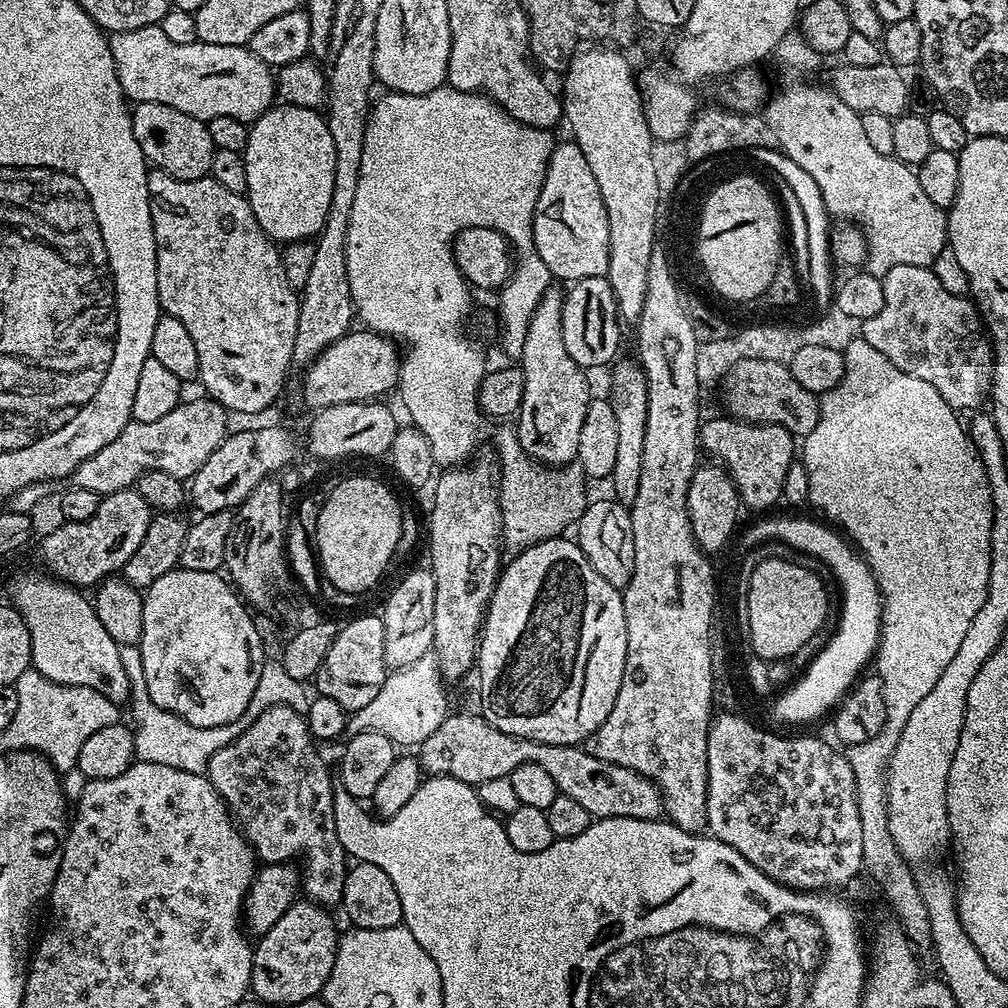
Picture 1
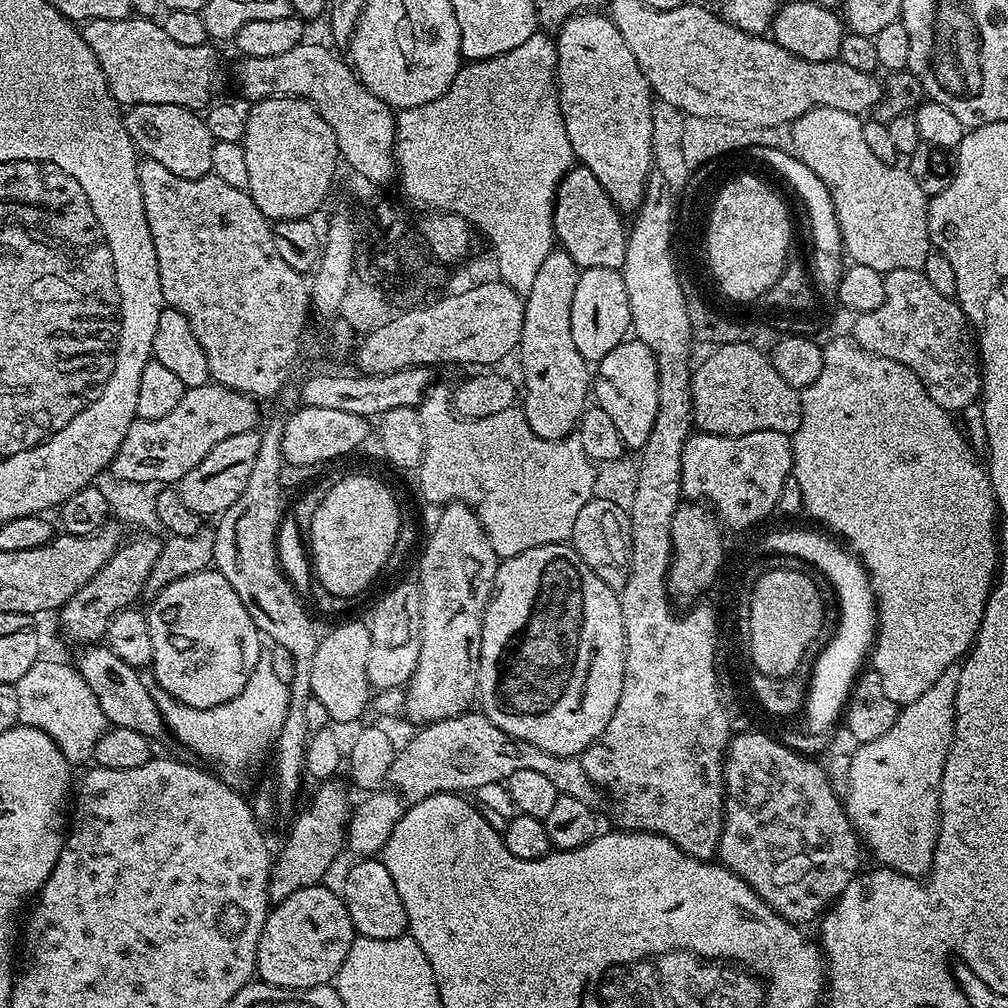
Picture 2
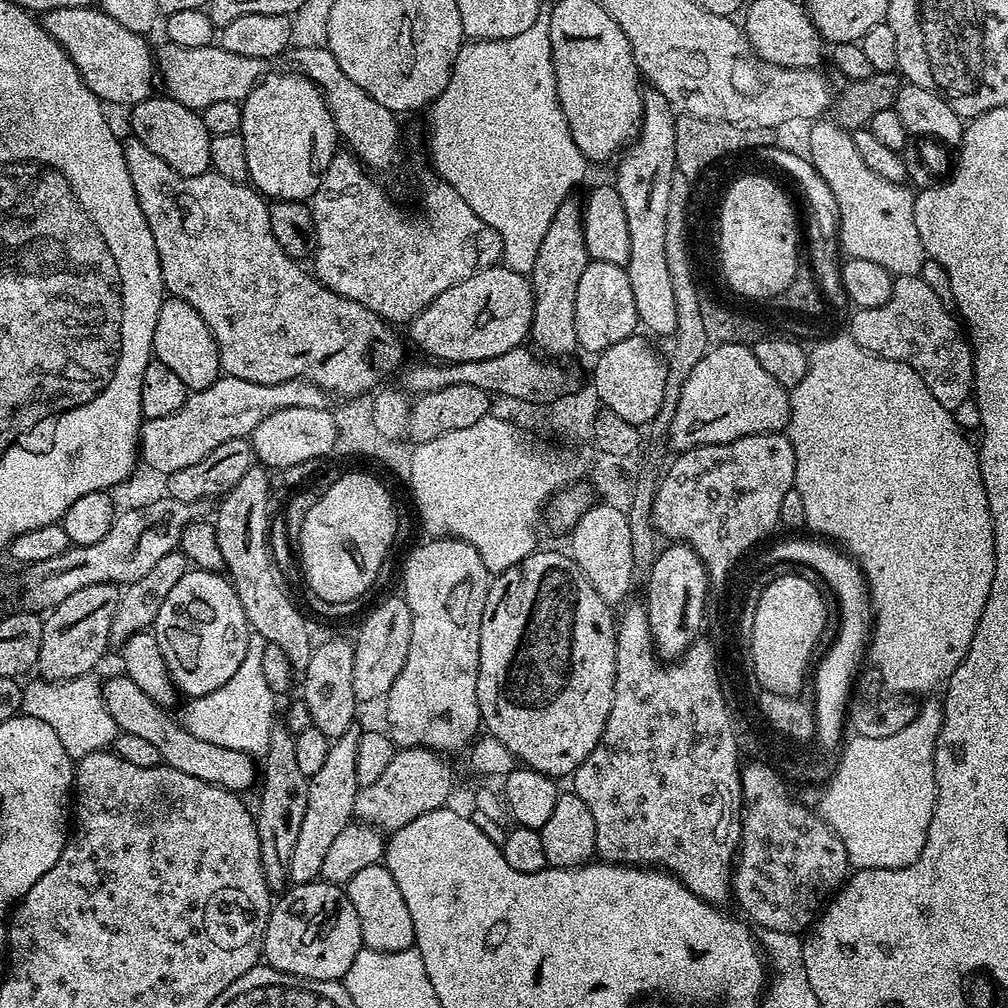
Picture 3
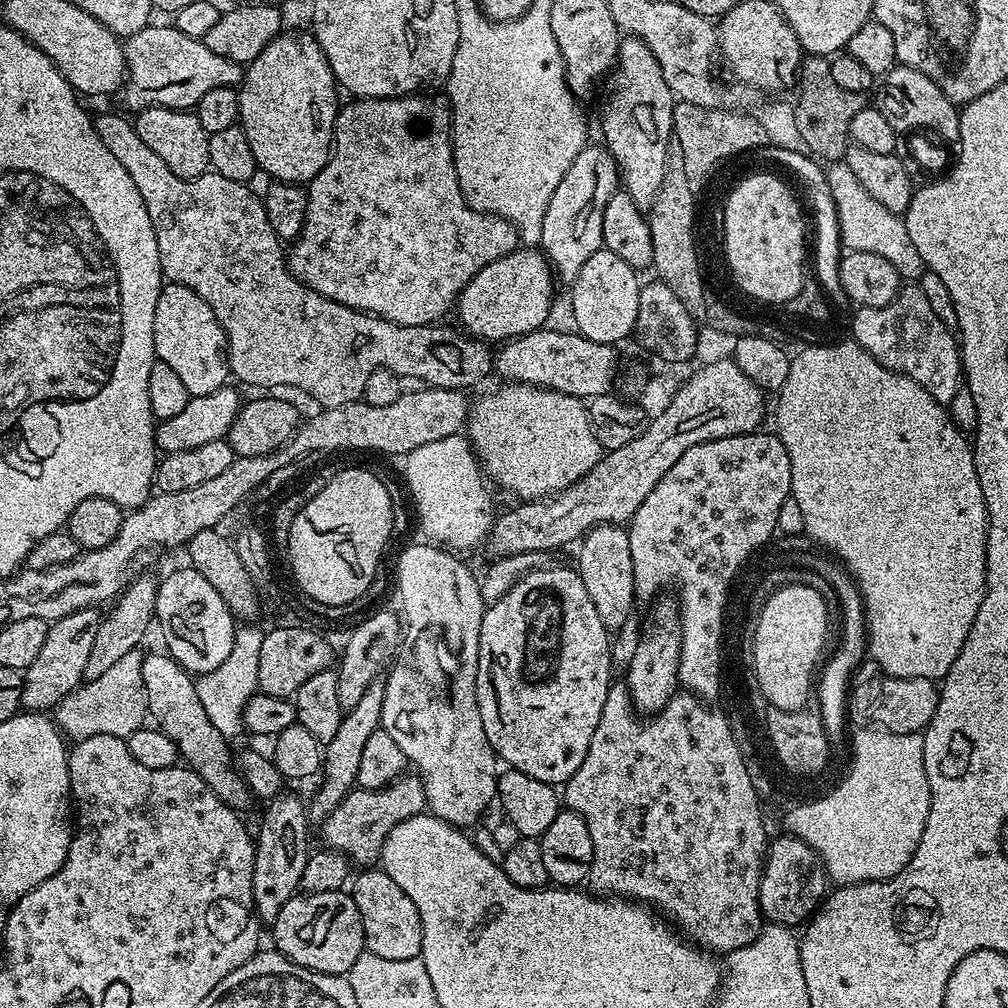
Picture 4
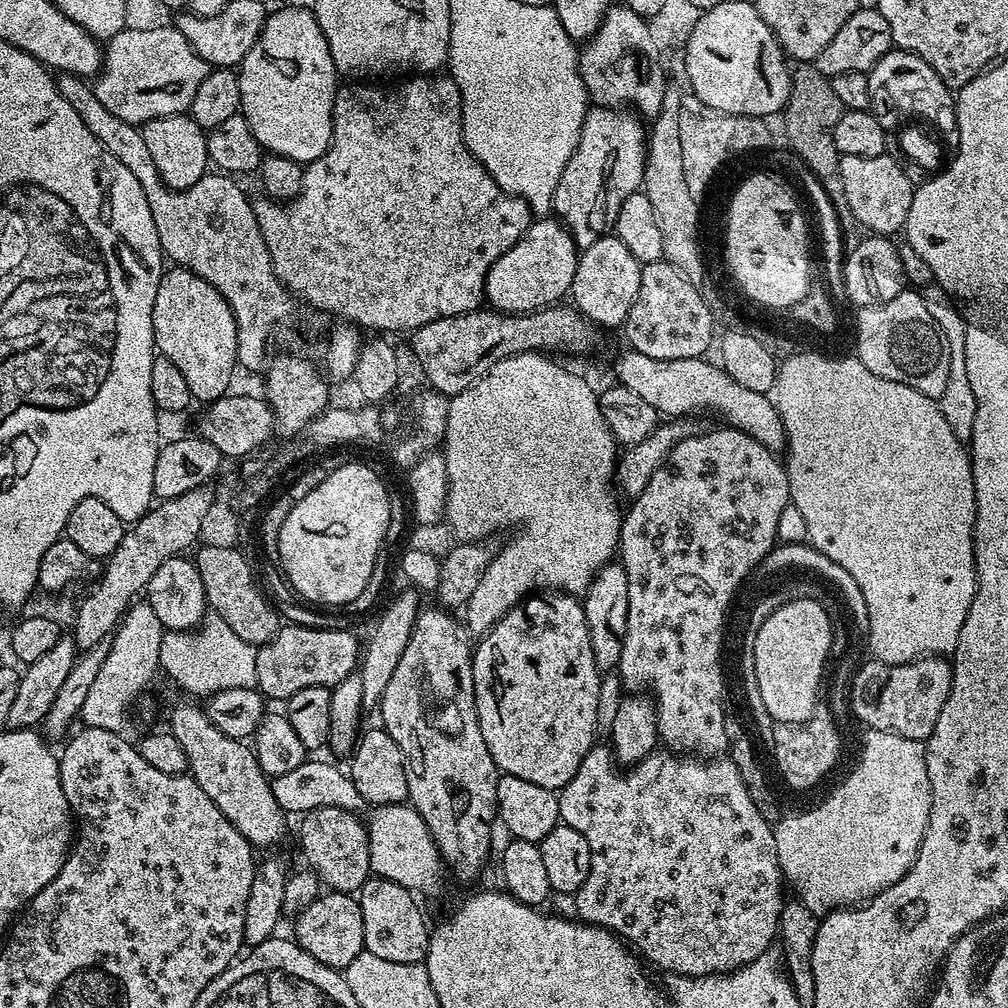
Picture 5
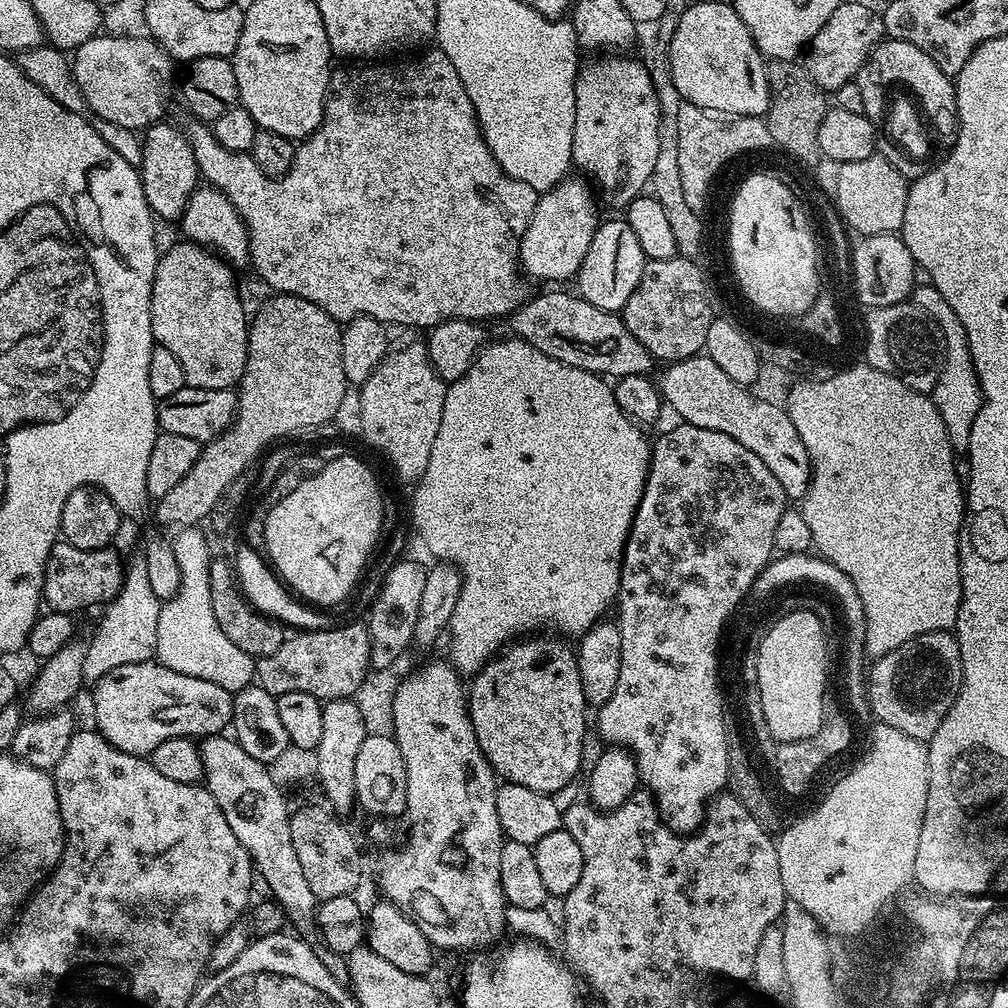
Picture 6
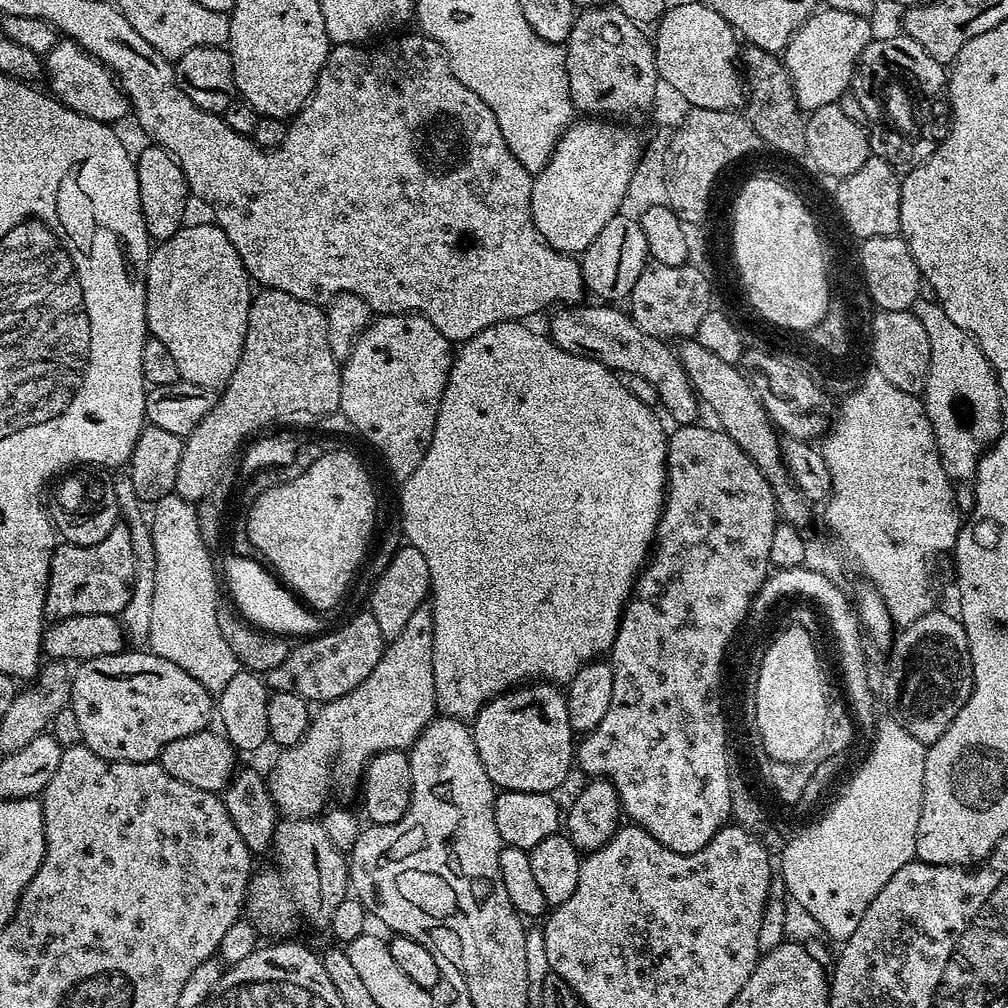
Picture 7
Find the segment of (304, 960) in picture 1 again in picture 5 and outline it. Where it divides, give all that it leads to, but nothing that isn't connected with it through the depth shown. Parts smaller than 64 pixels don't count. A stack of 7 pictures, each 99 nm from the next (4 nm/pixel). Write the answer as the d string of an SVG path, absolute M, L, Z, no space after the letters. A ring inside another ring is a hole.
M325 891L306 910L295 917L294 939L306 954L318 958L326 966L343 970L364 951L364 931L362 930L362 910L355 895L346 892Z

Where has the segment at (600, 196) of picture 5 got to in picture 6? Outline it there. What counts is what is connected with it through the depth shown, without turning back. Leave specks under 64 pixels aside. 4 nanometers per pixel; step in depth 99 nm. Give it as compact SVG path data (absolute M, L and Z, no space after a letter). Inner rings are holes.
M624 54L609 56L612 56L609 60L592 60L589 64L579 65L574 86L572 164L589 172L584 174L591 177L595 187L599 191L601 188L614 203L627 206L635 196L641 195L649 187L654 174L659 150L660 108L647 63L636 58L627 60Z

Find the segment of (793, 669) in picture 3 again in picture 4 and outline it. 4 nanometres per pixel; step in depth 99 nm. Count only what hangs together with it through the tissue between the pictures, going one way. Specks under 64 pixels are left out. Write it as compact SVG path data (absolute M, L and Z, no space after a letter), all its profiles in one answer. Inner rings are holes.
M808 585L779 588L762 606L752 642L753 670L771 707L793 712L809 703L808 695L811 692L813 695L814 677L821 663L820 655L826 652L828 637L826 603L818 591Z

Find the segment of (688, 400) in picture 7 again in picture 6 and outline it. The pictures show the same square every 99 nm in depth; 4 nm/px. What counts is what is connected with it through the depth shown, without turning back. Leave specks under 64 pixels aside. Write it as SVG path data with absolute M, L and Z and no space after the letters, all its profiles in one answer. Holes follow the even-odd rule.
M575 291L572 292L544 292L541 296L533 295L529 300L516 309L511 316L507 317L506 324L513 337L518 340L524 340L534 350L542 350L550 358L562 362L566 366L575 368L585 368L588 372L595 372L596 375L608 378L619 378L638 374L639 376L648 376L651 373L654 359L638 338L630 334L621 317L614 312L598 310L598 306L590 306Z

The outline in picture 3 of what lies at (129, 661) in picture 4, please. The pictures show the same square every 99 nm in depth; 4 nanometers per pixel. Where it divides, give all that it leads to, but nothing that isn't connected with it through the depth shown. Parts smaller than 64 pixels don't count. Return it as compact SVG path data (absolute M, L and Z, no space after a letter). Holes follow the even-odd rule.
M89 674L73 680L29 679L20 694L23 715L38 718L46 722L46 726L54 726L58 742L66 746L66 754L73 761L81 760L86 754L105 751L118 735L114 718L110 718L110 710L106 710L101 681L96 678Z

